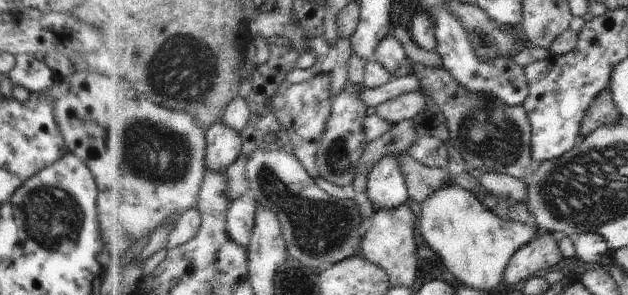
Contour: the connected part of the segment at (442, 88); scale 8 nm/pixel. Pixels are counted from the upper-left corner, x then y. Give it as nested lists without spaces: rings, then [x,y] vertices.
[[[425,66],[422,70],[415,72],[418,78],[422,78],[422,89],[428,91],[436,98],[444,114],[448,116],[448,125],[451,129],[453,145],[462,154],[470,167],[476,168],[483,173],[506,173],[514,177],[524,179],[530,166],[534,163],[533,158],[533,123],[530,119],[526,106],[510,106],[502,98],[494,98],[492,94],[470,94],[468,86],[462,86],[460,80],[443,67],[434,68]]]

